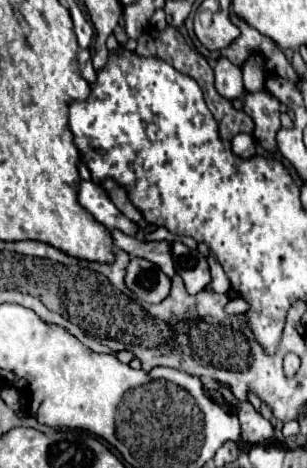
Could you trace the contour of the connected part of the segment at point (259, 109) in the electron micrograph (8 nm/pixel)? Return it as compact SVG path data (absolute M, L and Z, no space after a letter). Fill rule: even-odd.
M257 91L257 93L247 93L245 95L245 105L243 111L253 119L255 123L255 131L253 137L257 139L257 143L275 153L277 151L277 141L275 135L281 129L281 121L279 121L279 101L269 95L267 91Z

